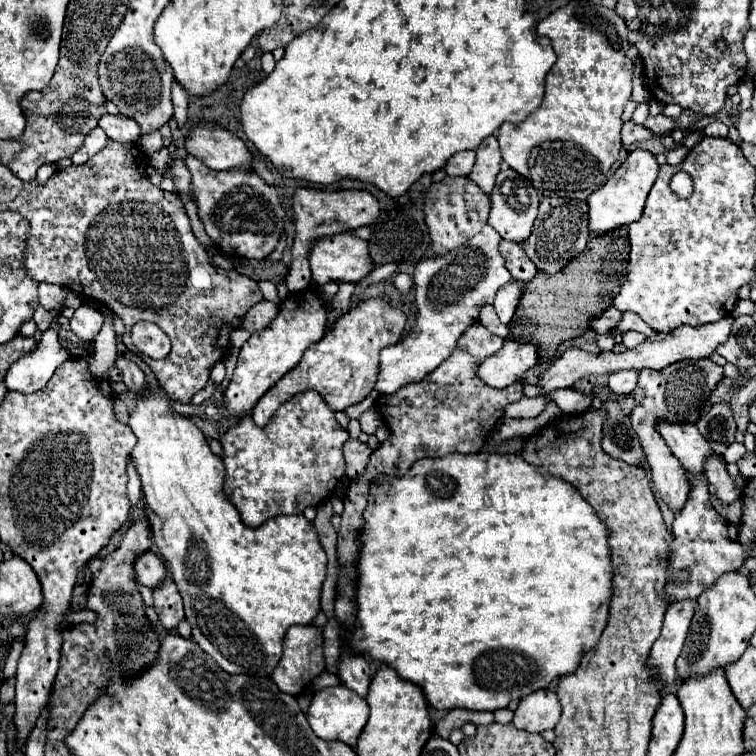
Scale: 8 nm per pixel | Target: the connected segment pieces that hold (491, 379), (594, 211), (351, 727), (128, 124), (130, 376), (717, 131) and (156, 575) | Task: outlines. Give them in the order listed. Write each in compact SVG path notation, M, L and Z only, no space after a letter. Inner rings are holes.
M504 341L504 347L488 357L478 367L480 379L494 387L504 389L516 381L522 381L522 375L538 363L538 349L536 345Z
M636 149L634 153L628 155L628 159L620 165L620 169L612 175L612 179L594 191L586 201L588 201L588 229L590 233L604 235L616 227L630 225L640 219L644 211L644 201L656 181L658 175L658 163L650 151Z
M336 685L336 687L326 687L322 691L318 691L312 701L310 701L310 709L308 709L308 721L312 731L324 739L324 741L342 741L350 747L356 747L358 735L362 733L366 721L368 721L368 703L364 697L360 697L358 693L354 693L352 689L344 687L344 685Z
M102 115L98 127L108 135L112 141L124 141L134 143L140 137L140 127L134 119L128 119L124 115Z
M118 357L116 359L116 369L122 373L122 381L128 385L128 389L132 393L140 393L146 387L146 377L134 361L130 361L126 357Z
M712 121L712 123L708 123L704 127L704 135L708 135L708 137L726 137L728 127L724 123L720 123L720 121Z
M152 551L140 555L140 559L136 559L134 567L136 567L138 583L146 585L148 589L154 589L156 585L160 585L166 579L166 575L168 575L164 563Z

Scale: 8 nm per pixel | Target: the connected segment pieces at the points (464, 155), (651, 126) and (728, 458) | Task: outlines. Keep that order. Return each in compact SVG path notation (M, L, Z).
M460 151L454 157L450 157L444 171L448 175L468 175L472 171L472 167L474 167L474 161L476 161L474 151Z
M656 115L656 117L648 117L648 119L644 121L644 127L646 127L650 133L654 133L656 137L660 137L660 135L670 133L670 131L676 127L676 121L668 119L668 117L664 117L664 115Z
M732 443L722 457L724 457L726 463L736 463L744 453L746 453L746 447L742 443Z

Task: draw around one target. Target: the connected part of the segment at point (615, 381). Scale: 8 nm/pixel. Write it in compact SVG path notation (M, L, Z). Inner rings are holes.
M618 371L618 373L610 375L608 387L616 395L630 395L636 389L636 383L638 383L638 373L636 371Z

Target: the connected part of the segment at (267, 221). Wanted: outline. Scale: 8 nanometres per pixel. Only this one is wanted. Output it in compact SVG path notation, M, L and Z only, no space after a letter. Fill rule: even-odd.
M192 155L186 157L186 165L192 173L190 193L198 205L200 221L218 249L228 257L266 259L276 249L284 227L284 209L276 187L264 183L252 169L212 171Z

